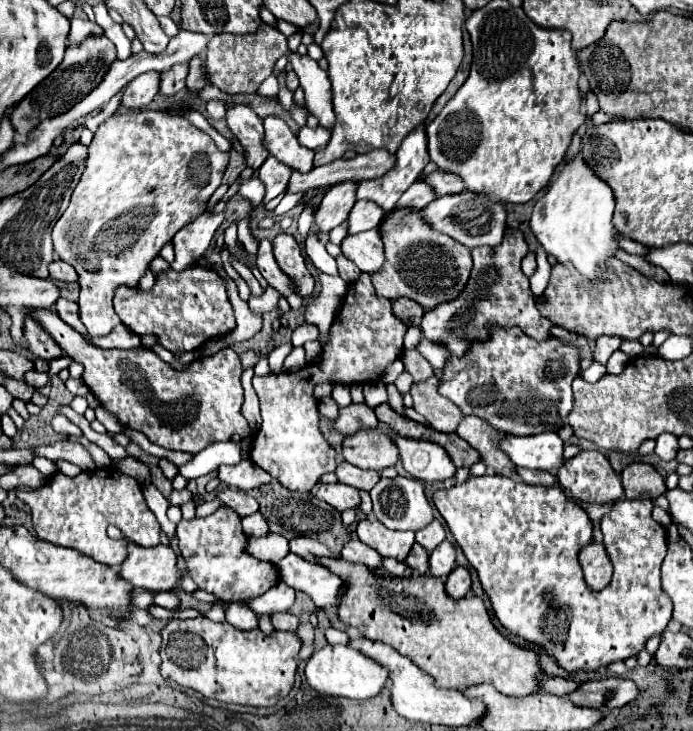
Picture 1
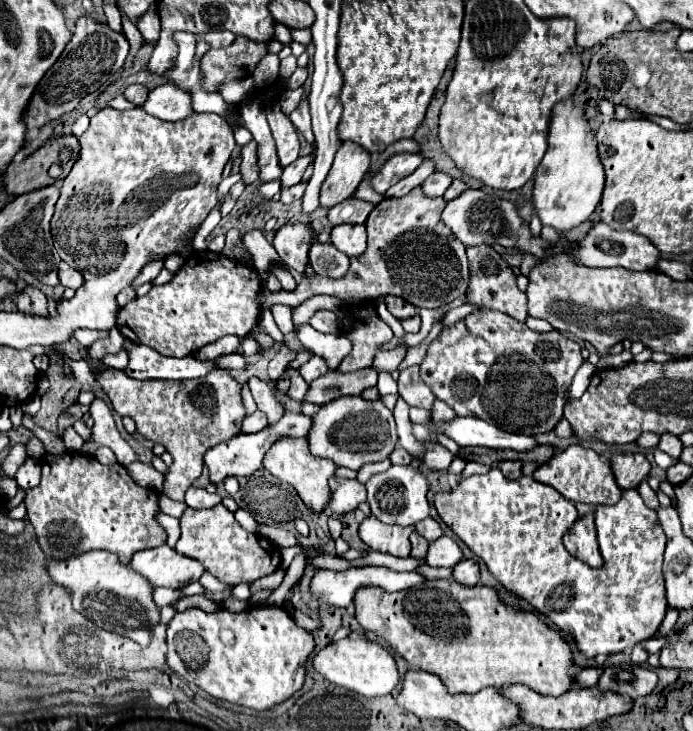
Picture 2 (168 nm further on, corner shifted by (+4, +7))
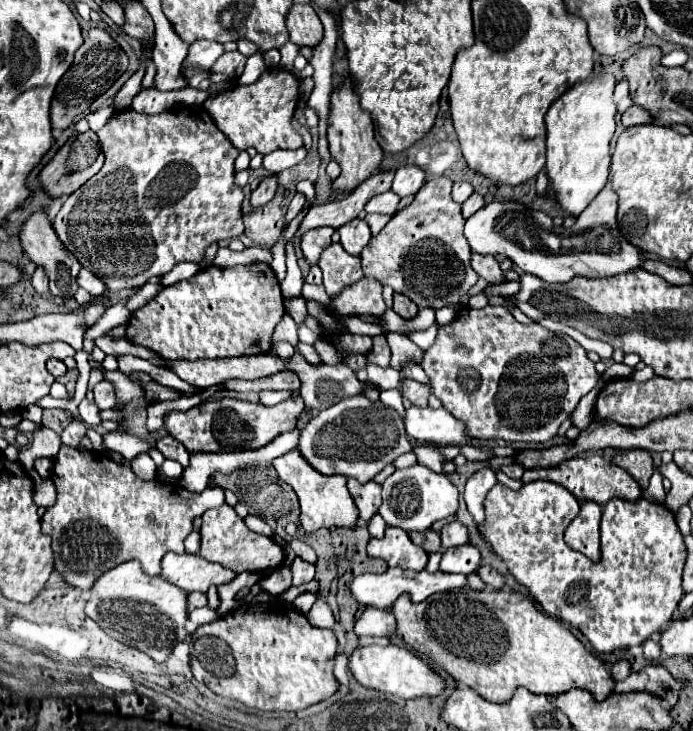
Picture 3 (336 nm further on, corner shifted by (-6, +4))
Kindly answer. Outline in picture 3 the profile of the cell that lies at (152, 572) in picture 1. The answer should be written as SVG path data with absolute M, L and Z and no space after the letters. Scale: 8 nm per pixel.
M167 553L163 557L161 577L171 581L173 585L185 589L187 593L191 593L191 591L205 593L211 585L231 583L237 575L235 575L235 571L231 571L219 563L205 561L201 555Z

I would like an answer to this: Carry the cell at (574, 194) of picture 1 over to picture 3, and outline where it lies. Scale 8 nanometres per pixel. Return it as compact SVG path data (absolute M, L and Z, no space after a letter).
M611 73L591 75L575 87L567 89L555 103L551 103L545 115L547 127L547 175L551 187L557 193L559 205L577 217L605 187L611 151L609 143L615 133L615 113L617 105L613 101L613 91L617 77Z

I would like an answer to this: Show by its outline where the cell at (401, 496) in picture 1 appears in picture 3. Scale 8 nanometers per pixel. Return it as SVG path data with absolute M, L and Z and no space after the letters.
M413 465L407 469L397 469L383 483L383 505L379 515L387 525L405 531L425 531L435 521L445 519L457 511L457 487L447 479L445 473L433 473L423 465Z

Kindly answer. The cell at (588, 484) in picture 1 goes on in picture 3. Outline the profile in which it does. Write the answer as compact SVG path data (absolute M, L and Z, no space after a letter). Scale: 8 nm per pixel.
M591 455L591 457L573 457L573 459L567 459L555 467L533 467L533 469L527 469L521 477L521 483L531 483L531 481L537 481L537 479L547 479L547 481L553 481L553 483L559 483L563 485L565 489L569 489L577 501L583 501L583 499L589 499L589 501L595 501L599 505L605 505L607 501L619 497L619 499L625 499L625 501L635 501L641 497L643 489L639 487L639 483L627 473L623 471L621 467L605 461L603 457L599 455Z

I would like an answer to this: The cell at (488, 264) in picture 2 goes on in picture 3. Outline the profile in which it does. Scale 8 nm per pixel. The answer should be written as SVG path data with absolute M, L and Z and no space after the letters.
M473 253L471 255L471 267L475 269L475 273L483 279L487 279L489 283L493 285L499 285L501 279L503 279L503 271L499 267L499 261L491 255L479 255L479 253Z

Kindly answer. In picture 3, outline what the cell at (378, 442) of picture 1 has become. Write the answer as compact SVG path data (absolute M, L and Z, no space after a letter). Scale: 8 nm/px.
M355 395L311 417L311 421L301 427L297 449L321 475L343 475L367 483L385 465L393 463L399 455L409 453L411 443L403 419L395 409L381 401L369 401L363 395Z

